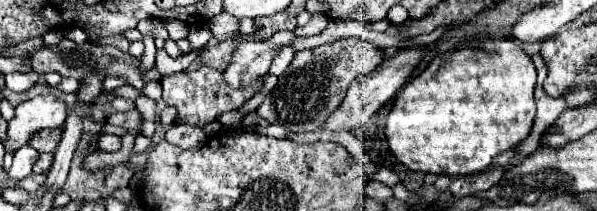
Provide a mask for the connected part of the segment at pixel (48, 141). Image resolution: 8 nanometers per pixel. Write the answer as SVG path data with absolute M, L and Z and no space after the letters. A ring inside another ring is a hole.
M55 128L55 130L43 130L39 132L39 136L35 136L35 140L31 140L29 146L35 146L37 150L41 152L55 152L59 140L61 140L61 130Z

